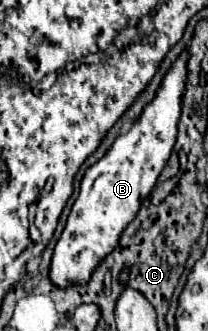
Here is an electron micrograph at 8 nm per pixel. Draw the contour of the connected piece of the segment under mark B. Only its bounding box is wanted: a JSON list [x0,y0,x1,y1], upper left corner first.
[51,50,189,288]

